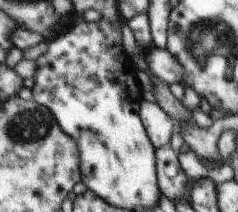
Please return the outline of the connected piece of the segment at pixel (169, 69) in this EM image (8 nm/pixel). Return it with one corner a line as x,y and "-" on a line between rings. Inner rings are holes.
151,45
151,49
147,49
143,56
151,70
151,73
165,81
169,85
173,83
182,83
184,69
178,59
171,55
167,48
160,48

